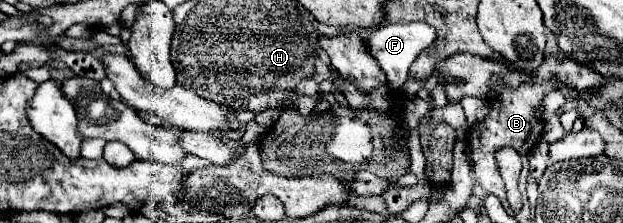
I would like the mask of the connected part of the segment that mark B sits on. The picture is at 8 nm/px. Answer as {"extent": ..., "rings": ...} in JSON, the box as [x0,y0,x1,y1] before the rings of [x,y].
{"extent":[469,55,607,197],"rings":[[[547,55],[541,63],[541,67],[537,67],[537,71],[525,71],[529,75],[533,75],[533,83],[523,83],[521,87],[509,87],[509,91],[501,91],[501,95],[495,95],[493,99],[489,99],[489,115],[479,121],[477,125],[473,125],[469,129],[469,155],[473,161],[473,179],[487,191],[493,193],[497,197],[505,197],[505,185],[497,167],[497,159],[495,153],[501,147],[513,147],[517,149],[517,153],[521,155],[523,163],[523,175],[521,175],[521,185],[525,185],[527,173],[529,173],[529,163],[527,157],[531,153],[531,149],[537,145],[537,141],[541,139],[543,133],[543,121],[537,117],[537,111],[541,109],[541,100],[549,91],[553,91],[557,87],[557,83],[553,83],[553,79],[561,79],[561,83],[569,83],[569,87],[577,90],[587,89],[587,87],[597,87],[597,85],[605,85],[607,79],[601,77],[599,73],[591,71],[585,65],[579,65],[577,61],[573,61],[571,57],[555,57],[555,55]]]}

